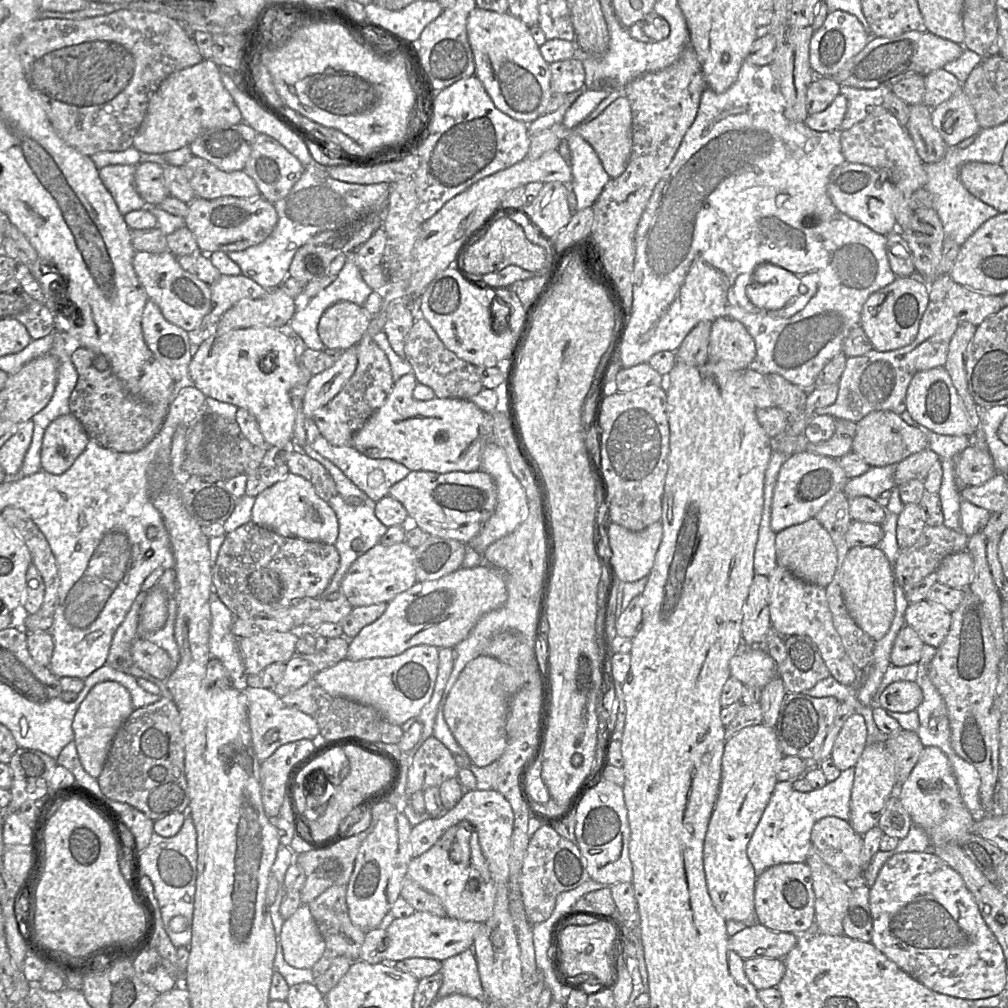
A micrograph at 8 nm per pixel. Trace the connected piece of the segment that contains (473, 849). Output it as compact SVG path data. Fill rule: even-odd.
M458 825L453 826L430 848L428 853L412 858L407 869L407 877L420 887L439 898L445 908L446 915L463 921L483 923L493 913L496 888L491 879L488 865L481 851L478 834L473 830L469 839L470 864L462 865L450 857L450 848L456 837ZM469 879L477 879L475 891L467 890Z

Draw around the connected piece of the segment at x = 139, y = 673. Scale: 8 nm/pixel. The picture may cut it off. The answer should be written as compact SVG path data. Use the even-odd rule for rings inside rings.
M140 591L133 601L124 621L114 633L106 664L115 670L133 675L135 678L144 678L156 684L161 690L161 697L172 699L171 693L164 680L160 680L136 667L132 660L131 647L138 638L137 625L142 599L148 592Z

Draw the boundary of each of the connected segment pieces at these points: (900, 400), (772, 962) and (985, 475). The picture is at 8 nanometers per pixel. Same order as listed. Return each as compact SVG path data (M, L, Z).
M941 275L929 284L929 303L924 312L915 339L907 346L886 352L872 349L868 353L847 357L845 369L838 382L839 390L835 402L827 407L819 408L815 415L831 415L836 419L846 419L855 423L874 411L891 411L901 415L906 411L906 394L914 375L946 364L950 341L962 322L980 325L989 316L996 314L1007 305L1003 303L1003 295L985 294L955 282L949 275Z
M761 957L745 960L744 970L749 981L760 991L778 986L786 966L782 959Z
M973 444L956 457L955 470L965 486L981 486L998 473L989 451Z

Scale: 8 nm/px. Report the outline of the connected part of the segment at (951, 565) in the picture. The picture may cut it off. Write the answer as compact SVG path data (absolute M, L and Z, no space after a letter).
M966 550L948 555L935 572L938 583L954 589L968 589L974 575L973 559Z

